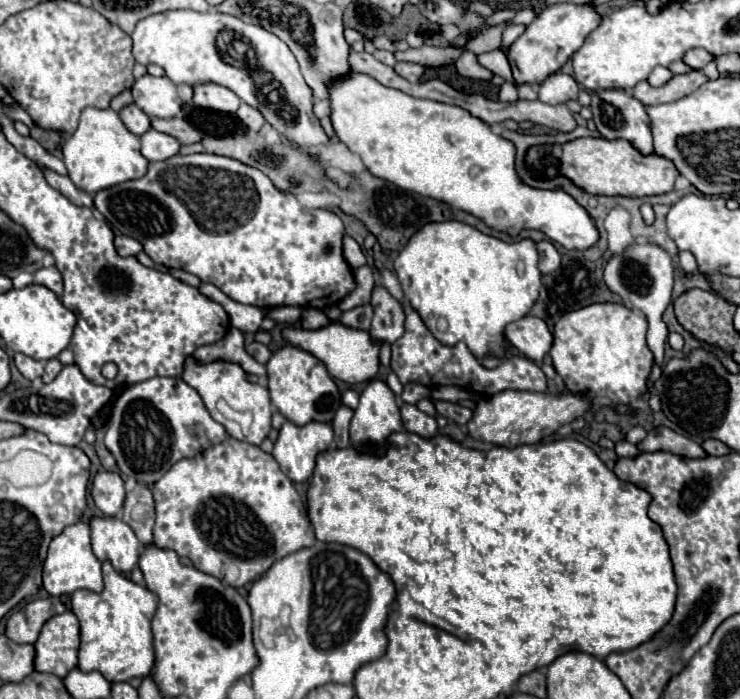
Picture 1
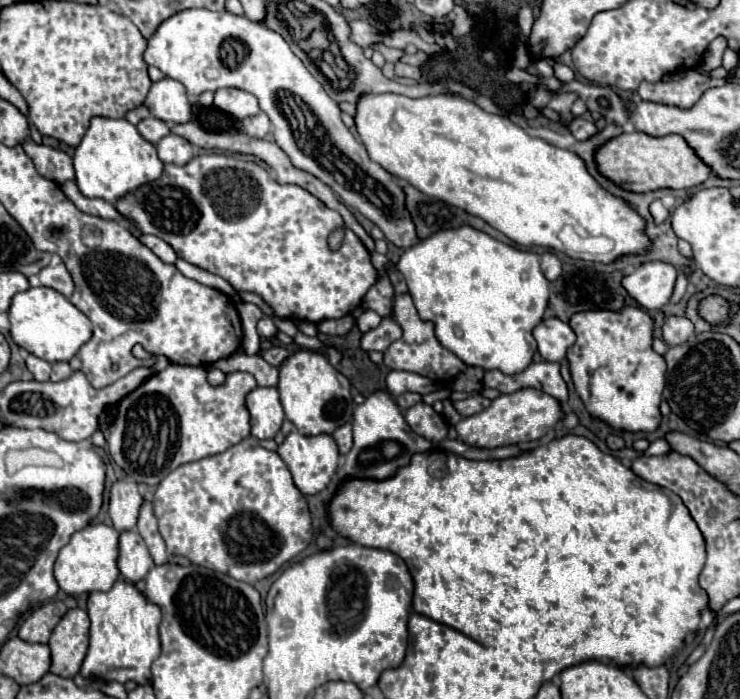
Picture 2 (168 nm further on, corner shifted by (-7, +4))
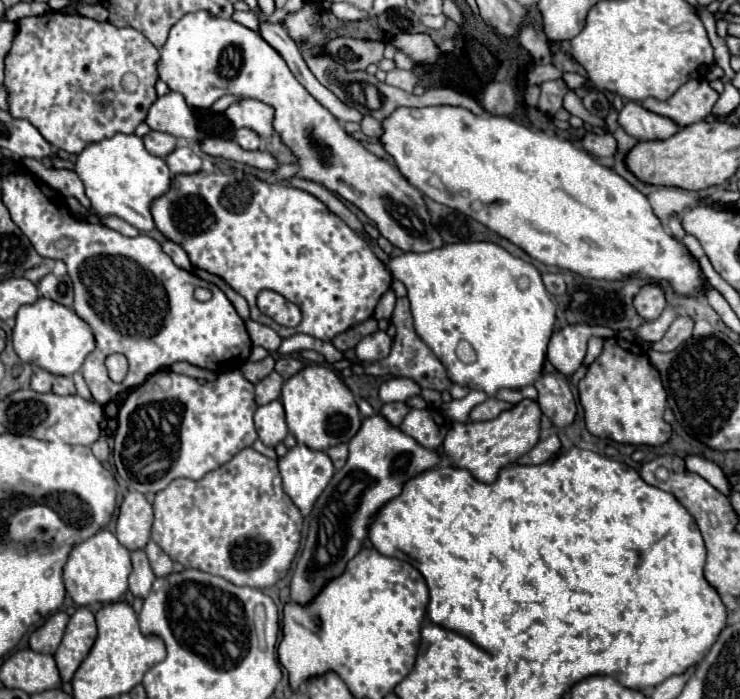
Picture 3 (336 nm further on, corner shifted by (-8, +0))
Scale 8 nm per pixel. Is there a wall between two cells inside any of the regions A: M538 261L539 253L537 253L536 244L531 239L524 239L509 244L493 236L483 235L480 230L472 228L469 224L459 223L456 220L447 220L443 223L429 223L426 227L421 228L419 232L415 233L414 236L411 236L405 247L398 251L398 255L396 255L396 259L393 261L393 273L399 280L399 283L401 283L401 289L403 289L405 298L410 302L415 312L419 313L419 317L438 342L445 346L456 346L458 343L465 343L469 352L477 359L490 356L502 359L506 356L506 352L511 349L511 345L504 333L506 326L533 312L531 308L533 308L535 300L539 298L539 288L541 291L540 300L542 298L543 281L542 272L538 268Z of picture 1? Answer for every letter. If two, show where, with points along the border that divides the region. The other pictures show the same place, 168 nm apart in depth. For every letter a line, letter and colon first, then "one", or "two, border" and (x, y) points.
A: one

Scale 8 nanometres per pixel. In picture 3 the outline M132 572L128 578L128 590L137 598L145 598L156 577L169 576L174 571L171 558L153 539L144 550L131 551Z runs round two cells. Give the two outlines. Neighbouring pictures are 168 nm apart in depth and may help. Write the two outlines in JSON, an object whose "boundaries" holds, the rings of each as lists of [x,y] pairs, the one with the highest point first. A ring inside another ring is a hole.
{"boundaries":[[[[153,539],[147,543],[144,552],[147,555],[147,559],[149,559],[155,577],[169,576],[169,574],[173,573],[175,564]]],[[[144,550],[131,551],[132,572],[128,578],[128,590],[137,598],[145,598],[156,580]]]]}

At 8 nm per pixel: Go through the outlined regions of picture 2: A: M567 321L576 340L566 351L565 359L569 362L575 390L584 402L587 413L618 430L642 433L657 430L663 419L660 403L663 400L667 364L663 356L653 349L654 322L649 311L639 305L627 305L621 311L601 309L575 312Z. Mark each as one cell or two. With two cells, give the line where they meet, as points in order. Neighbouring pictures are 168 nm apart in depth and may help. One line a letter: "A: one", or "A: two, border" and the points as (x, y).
A: one

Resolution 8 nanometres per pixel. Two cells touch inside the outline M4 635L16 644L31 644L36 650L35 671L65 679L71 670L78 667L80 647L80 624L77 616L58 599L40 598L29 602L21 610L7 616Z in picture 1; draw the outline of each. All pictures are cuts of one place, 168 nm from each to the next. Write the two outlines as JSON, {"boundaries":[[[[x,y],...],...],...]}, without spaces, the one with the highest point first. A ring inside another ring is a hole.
{"boundaries":[[[[58,597],[33,600],[21,610],[12,611],[7,616],[7,629],[4,635],[16,644],[34,645],[47,620],[52,616],[63,614],[65,611],[67,611],[67,607]]],[[[72,611],[52,616],[41,629],[34,644],[36,650],[35,671],[65,679],[78,667],[80,624]]]]}

